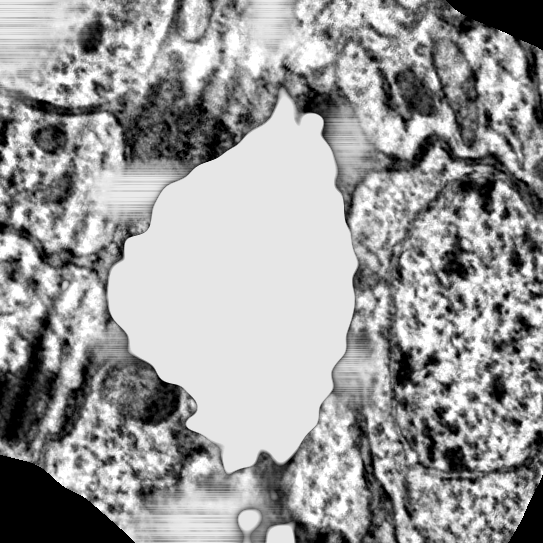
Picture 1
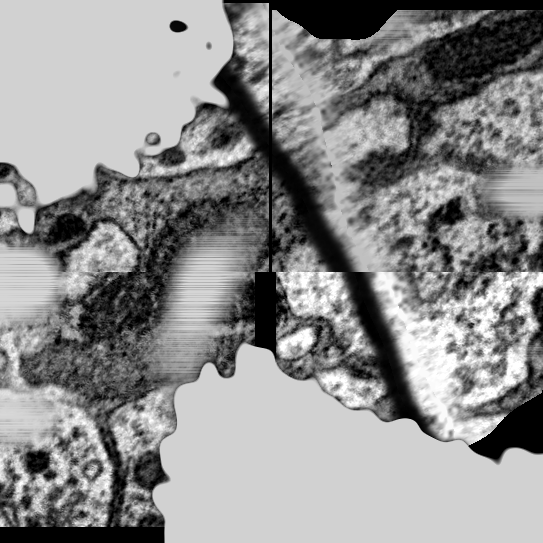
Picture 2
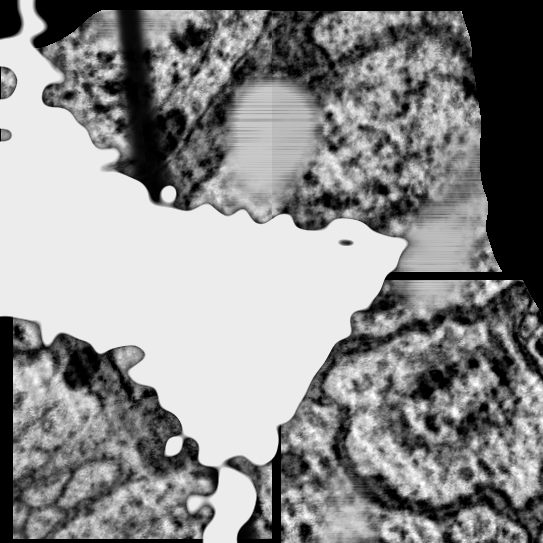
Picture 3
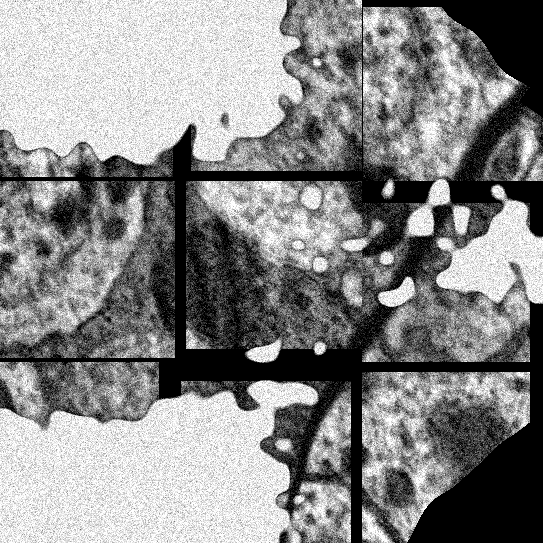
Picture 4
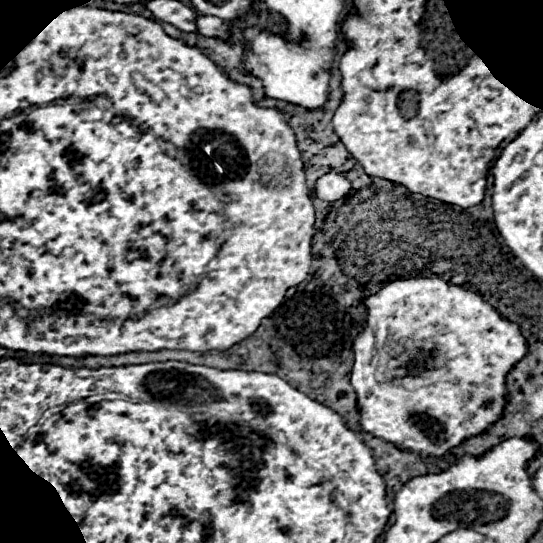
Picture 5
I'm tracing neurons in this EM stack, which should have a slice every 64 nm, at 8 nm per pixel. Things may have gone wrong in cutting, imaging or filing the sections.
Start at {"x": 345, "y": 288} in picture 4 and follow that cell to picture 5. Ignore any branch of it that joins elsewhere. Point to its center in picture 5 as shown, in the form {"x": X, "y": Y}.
{"x": 328, "y": 187}

